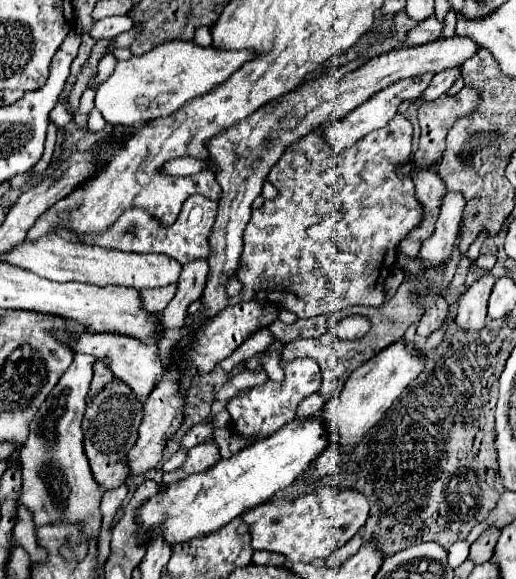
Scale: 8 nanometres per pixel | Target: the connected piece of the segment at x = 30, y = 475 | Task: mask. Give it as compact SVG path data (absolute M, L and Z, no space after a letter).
M75 354L71 366L61 376L57 386L49 392L49 398L41 404L41 410L29 424L29 438L21 448L21 472L23 472L23 490L21 502L33 514L35 526L47 526L49 522L81 522L85 540L73 550L69 558L79 562L91 540L99 538L101 530L101 510L99 502L103 490L97 486L85 450L83 450L83 432L81 420L85 414L85 396L93 378L95 360L87 354Z

